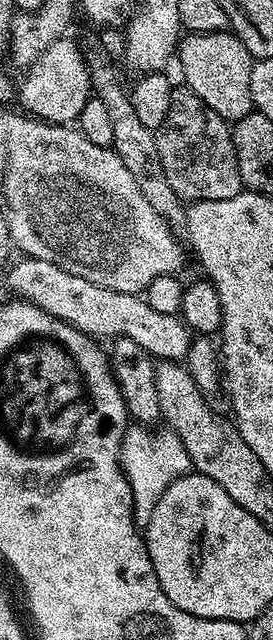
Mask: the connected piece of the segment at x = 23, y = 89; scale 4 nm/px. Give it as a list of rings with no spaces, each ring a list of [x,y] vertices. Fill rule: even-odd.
[[[61,39],[50,43],[42,55],[23,74],[24,82],[18,85],[18,105],[25,114],[41,121],[72,123],[79,118],[90,96],[88,68],[75,40]]]

